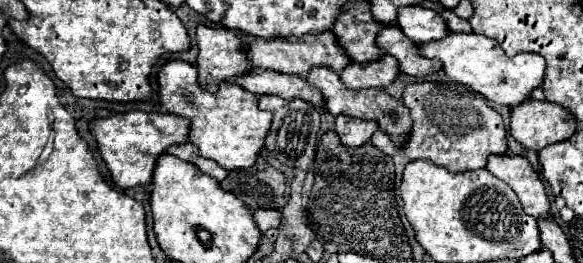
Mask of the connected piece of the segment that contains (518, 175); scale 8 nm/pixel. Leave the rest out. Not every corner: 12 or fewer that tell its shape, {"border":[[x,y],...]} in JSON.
{"border":[[491,156],[487,170],[515,190],[529,216],[549,218],[539,174],[525,156]]}

